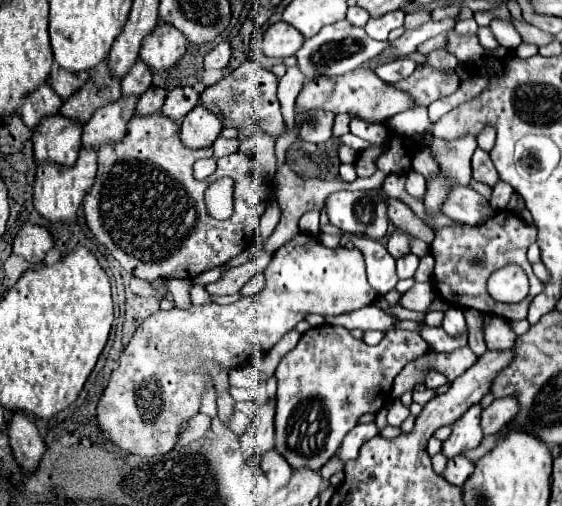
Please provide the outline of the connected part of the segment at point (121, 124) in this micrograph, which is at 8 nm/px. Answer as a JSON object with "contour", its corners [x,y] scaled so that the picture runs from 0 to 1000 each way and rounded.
{"contour":[[[215,190],[201,206],[173,213],[148,245],[148,289],[176,292],[183,281],[215,277],[226,261],[226,241],[240,225],[244,190]]]}

